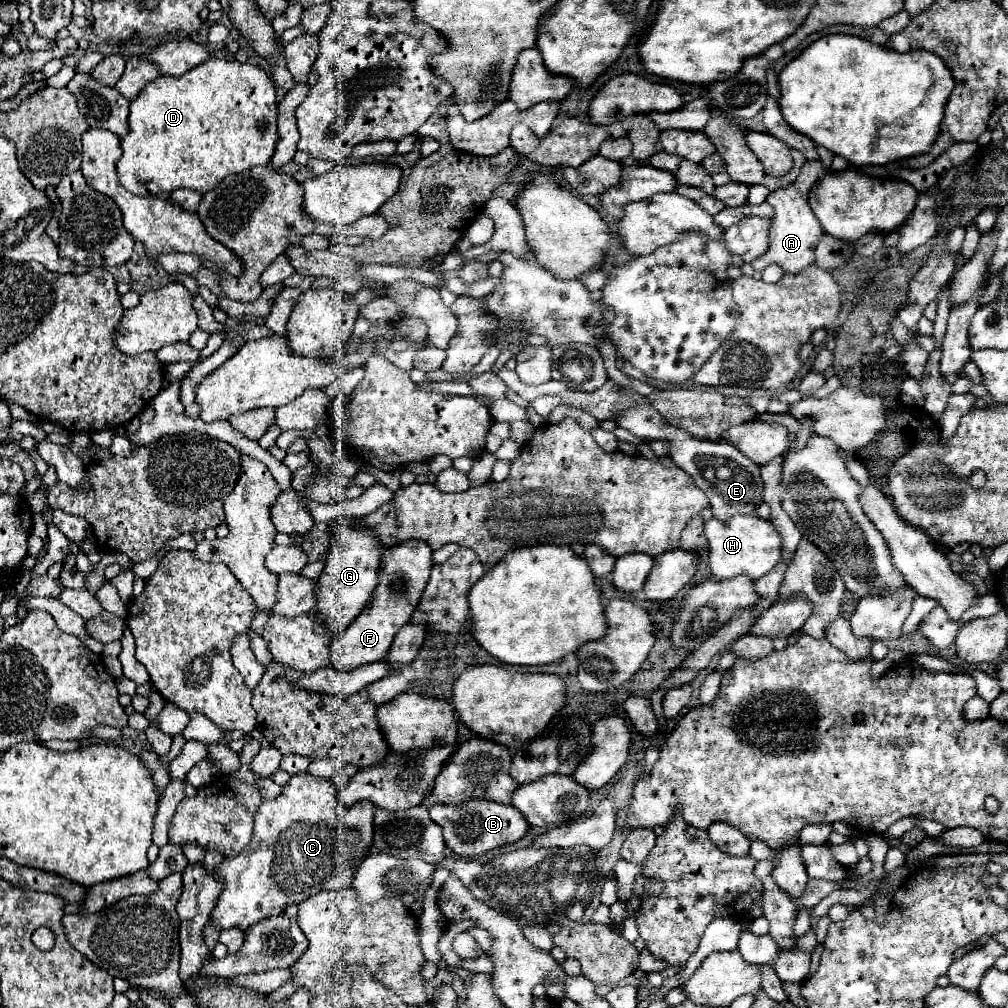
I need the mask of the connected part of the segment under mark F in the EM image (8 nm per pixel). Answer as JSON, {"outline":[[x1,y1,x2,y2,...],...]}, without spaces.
{"outline":[[404,540,384,550,378,568,378,586,372,592,370,606,366,606,348,626,342,636,336,636,330,644,330,658,342,672,354,670,362,664,384,660,396,632,412,618,420,596,428,584,432,568,432,548,424,540]]}

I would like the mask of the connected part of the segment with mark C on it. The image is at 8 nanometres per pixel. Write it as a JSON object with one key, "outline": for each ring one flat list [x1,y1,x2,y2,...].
{"outline":[[300,772,300,774,294,774,286,786,282,786,282,794,276,796,276,798,268,798,260,804,258,812,254,814,254,834,252,834,252,840,250,844,236,856,228,856,224,858,218,868,216,868,216,874,224,880,224,890,212,910,212,920,214,920,214,926,218,928,232,928,232,926,238,926,242,930,246,930,248,926,256,924,258,920,262,918,268,918,268,916,276,916,282,912,284,906,288,904,300,904,304,898,312,896,312,894,318,894,320,890,338,890,338,888,344,888,352,882,360,862,370,854,370,846,372,846,372,838,374,838,374,812,376,812,376,806,368,800,362,800,362,802,356,802,352,808,348,810,342,810,340,804,338,804,338,786,334,784,332,778,318,778,318,776,312,776,310,772]]}

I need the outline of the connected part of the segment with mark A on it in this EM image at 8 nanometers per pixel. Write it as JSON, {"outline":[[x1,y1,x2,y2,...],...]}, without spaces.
{"outline":[[810,160,802,166,798,178,794,184,788,184,780,190,774,190,768,194,766,202,774,208,774,216,772,226,770,226,770,248,764,256,760,256,758,260,752,262,754,270,764,270,768,264,776,262,782,266,784,272,800,272,802,268,810,266,814,262,814,242,824,234,820,222,816,220,816,216,812,214,810,206,808,206,808,190,814,186,814,182,824,174,824,166,820,160]]}

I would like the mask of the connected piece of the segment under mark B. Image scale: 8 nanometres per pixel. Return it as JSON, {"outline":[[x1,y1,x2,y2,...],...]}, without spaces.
{"outline":[[474,798,464,804,434,804,430,808,430,818,438,826,442,826,446,846,462,858,482,856,488,850,516,842,528,830,526,818,514,806,498,804,492,800,484,800,484,798]]}

